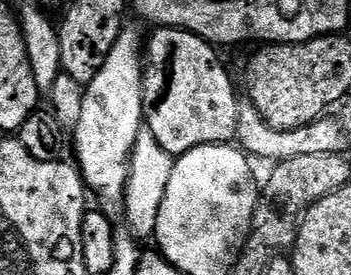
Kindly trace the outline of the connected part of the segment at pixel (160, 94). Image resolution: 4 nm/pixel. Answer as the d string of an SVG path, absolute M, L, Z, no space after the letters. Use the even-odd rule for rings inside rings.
M158 28L153 33L144 46L142 121L145 129L171 156L186 154L197 146L229 143L238 132L240 99L234 95L234 82L225 64L218 59L219 51L191 30Z

